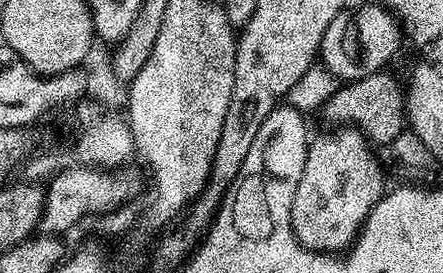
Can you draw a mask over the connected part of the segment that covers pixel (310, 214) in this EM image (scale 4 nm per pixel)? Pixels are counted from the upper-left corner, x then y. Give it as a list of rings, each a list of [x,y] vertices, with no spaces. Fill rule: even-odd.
[[[344,125],[329,131],[332,131],[329,135],[320,135],[317,139],[315,136],[309,142],[306,169],[298,179],[298,189],[292,202],[292,228],[300,246],[311,251],[340,253],[356,242],[366,217],[386,193],[386,186],[384,187],[384,171],[372,152],[375,150],[355,127]]]

